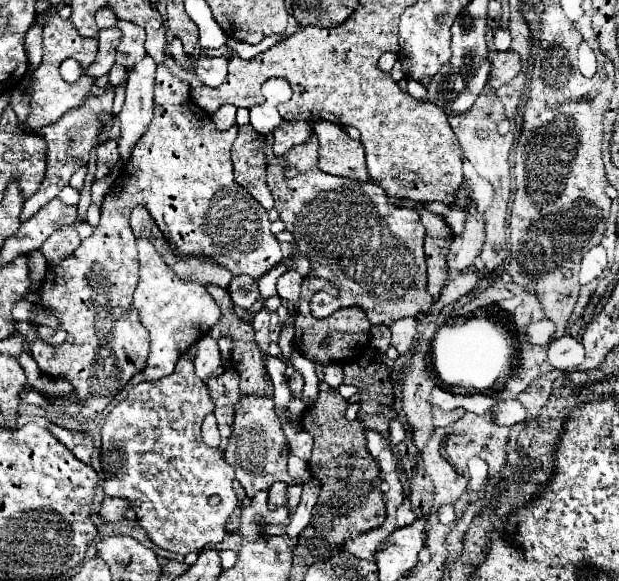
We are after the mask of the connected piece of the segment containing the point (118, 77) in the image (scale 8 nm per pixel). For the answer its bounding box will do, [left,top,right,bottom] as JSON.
[109,65,129,87]

